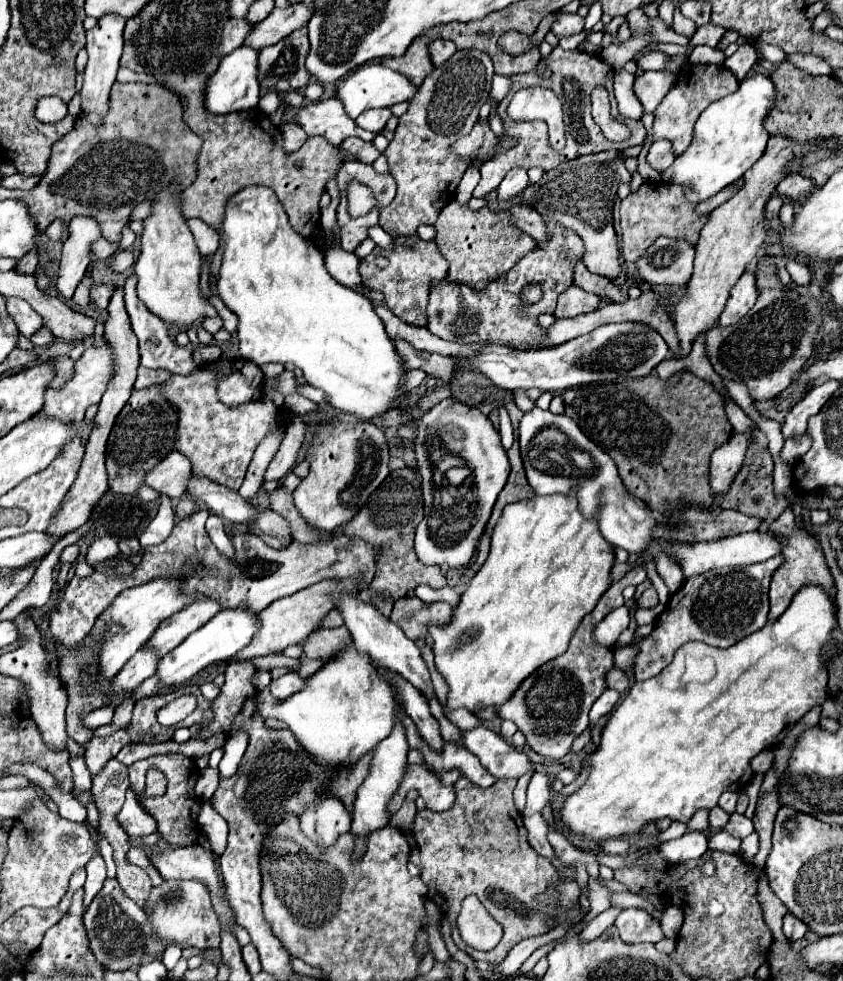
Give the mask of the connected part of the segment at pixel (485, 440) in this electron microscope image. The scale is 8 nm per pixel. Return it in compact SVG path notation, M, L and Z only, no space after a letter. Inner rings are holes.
M448 397L420 419L416 459L424 491L424 519L416 527L416 555L426 565L464 567L474 555L476 541L490 519L494 501L504 489L506 477L510 473L510 463L504 447L500 445L500 435L482 411ZM446 425L458 427L462 431L462 439L446 433ZM438 451L460 455L466 461L466 467L470 469L466 481L454 487L448 483L448 479L436 479L436 469L440 471L440 467L436 465L434 455ZM446 491L450 491L450 495L446 495Z

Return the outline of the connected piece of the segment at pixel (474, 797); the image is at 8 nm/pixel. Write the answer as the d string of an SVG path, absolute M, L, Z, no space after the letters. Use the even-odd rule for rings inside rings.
M460 777L456 781L454 807L444 813L426 809L418 811L412 827L416 843L420 847L422 881L428 885L428 899L436 903L440 911L450 919L452 939L456 947L466 951L476 961L498 963L518 941L548 931L548 925L552 923L552 911L538 907L538 903L534 903L534 897L538 893L544 893L550 885L558 883L558 895L564 907L574 907L580 897L578 885L574 881L560 883L552 863L546 857L538 855L528 843L528 831L512 803L514 787L516 781L506 781L482 789ZM472 893L484 903L486 911L504 929L504 935L492 953L468 947L456 927L456 917L460 913L462 901Z

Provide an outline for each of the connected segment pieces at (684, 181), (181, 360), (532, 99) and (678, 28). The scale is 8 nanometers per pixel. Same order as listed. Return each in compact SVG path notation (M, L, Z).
M754 73L740 81L740 87L702 111L694 127L690 147L676 157L676 161L662 173L666 183L678 183L686 189L692 203L700 203L716 195L726 185L740 179L764 153L768 131L764 127L766 115L776 103L776 85L764 73Z
M132 273L124 283L124 301L126 301L126 313L132 321L132 331L136 333L138 343L140 343L140 365L150 367L150 369L168 369L170 373L176 373L176 375L190 375L192 371L198 369L192 363L192 349L176 347L176 343L168 337L168 325L160 317L150 313L146 305L138 299L136 283L138 283L138 277L136 273Z
M544 87L520 89L508 105L508 115L512 121L544 119L548 123L550 147L556 151L564 147L562 103L550 89L544 89Z
M680 9L674 11L674 31L684 37L692 37L696 31L696 27L688 27L688 19L680 13Z

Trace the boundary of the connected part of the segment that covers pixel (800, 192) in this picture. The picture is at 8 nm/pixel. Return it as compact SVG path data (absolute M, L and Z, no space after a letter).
M788 175L786 179L782 179L776 187L776 193L782 197L782 199L788 199L788 201L802 201L806 199L812 191L814 191L814 181L810 181L808 177L804 175Z

